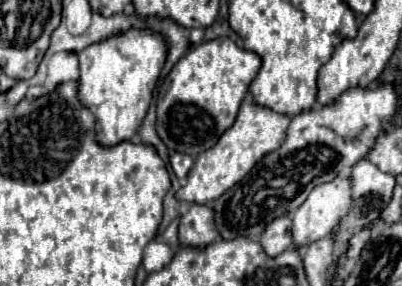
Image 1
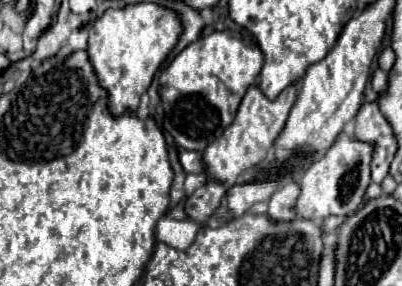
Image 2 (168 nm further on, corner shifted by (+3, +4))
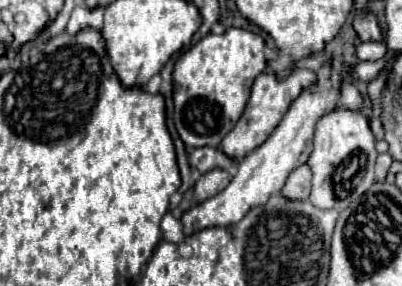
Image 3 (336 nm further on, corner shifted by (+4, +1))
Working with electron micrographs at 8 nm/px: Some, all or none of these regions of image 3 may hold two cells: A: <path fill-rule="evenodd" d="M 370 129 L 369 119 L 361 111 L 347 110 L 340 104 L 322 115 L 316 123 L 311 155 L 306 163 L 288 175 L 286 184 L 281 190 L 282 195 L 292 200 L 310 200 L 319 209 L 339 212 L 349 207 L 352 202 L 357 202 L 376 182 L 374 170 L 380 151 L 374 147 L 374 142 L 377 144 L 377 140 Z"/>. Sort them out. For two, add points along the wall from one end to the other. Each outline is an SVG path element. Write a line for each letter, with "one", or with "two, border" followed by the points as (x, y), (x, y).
A: two, border (307, 162), (312, 175), (309, 199)

